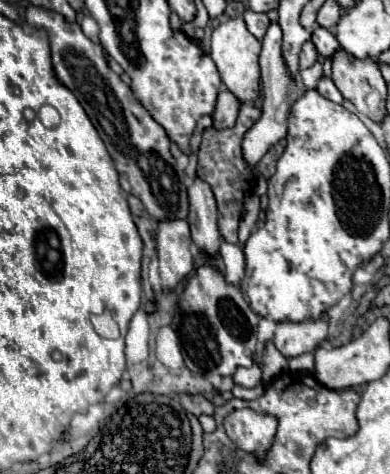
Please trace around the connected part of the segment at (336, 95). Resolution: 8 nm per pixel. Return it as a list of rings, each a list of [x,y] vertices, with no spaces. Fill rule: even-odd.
[[[323,75],[323,77],[319,79],[317,91],[319,91],[325,99],[331,99],[331,101],[335,101],[335,103],[343,103],[343,95],[339,93],[339,89],[335,87],[335,83],[333,83],[331,77],[325,77],[325,75]]]

